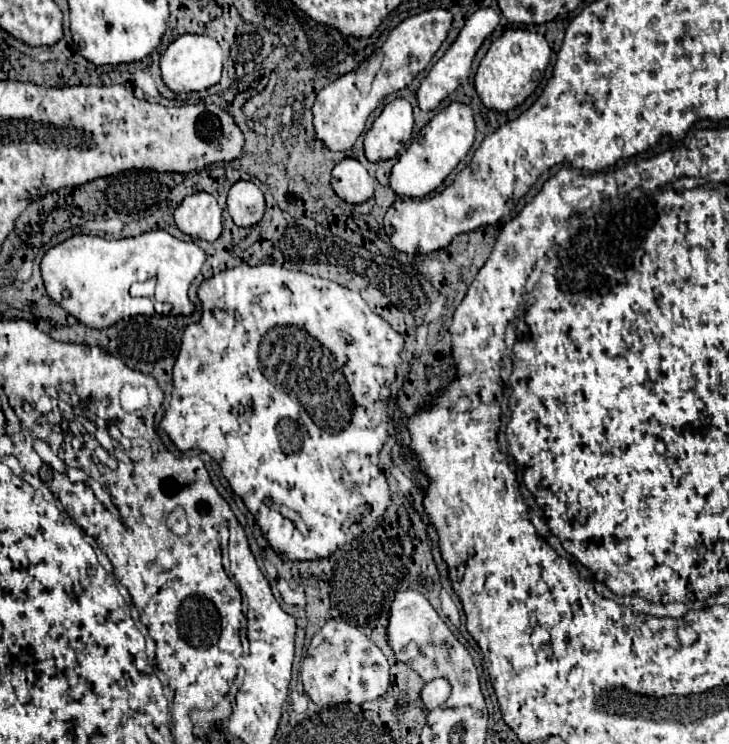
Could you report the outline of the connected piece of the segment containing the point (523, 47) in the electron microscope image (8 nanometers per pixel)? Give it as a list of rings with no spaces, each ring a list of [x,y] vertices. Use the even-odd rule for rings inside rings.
[[[509,28],[497,40],[491,42],[487,54],[483,56],[477,72],[475,72],[475,92],[479,100],[487,108],[495,108],[497,112],[513,110],[523,104],[525,98],[533,94],[537,84],[543,78],[543,72],[549,64],[551,48],[545,36],[525,30],[525,28]]]

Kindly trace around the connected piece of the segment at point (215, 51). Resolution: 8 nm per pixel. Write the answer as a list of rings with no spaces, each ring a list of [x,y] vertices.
[[[183,34],[177,40],[173,40],[167,50],[161,54],[161,78],[165,86],[173,92],[195,92],[195,90],[207,90],[215,86],[221,78],[223,68],[223,52],[217,44],[217,40],[209,36],[199,34]]]

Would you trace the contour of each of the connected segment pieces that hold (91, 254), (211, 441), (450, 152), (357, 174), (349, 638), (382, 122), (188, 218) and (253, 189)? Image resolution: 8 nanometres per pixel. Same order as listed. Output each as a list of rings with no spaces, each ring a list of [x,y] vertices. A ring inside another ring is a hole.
[[[165,230],[121,240],[77,234],[43,256],[41,274],[47,282],[47,294],[63,310],[89,328],[109,328],[123,318],[155,314],[154,303],[149,298],[129,296],[129,286],[133,282],[141,282],[141,278],[157,278],[155,300],[171,304],[173,316],[191,314],[193,302],[189,300],[187,290],[203,262],[205,252],[197,244],[177,240]]]
[[[241,264],[241,266],[235,266],[235,268],[231,268],[231,270],[223,270],[223,272],[215,274],[213,278],[203,280],[203,284],[201,284],[199,290],[197,290],[197,298],[201,300],[203,314],[201,314],[201,320],[199,320],[197,324],[189,324],[189,326],[185,328],[185,332],[183,332],[181,350],[179,350],[177,360],[175,360],[175,366],[173,366],[173,394],[171,394],[171,404],[169,404],[165,416],[163,416],[161,424],[159,424],[159,426],[165,430],[165,434],[171,438],[171,442],[175,444],[175,448],[181,450],[181,452],[185,452],[185,450],[193,450],[193,448],[199,448],[201,452],[207,452],[213,460],[219,462],[223,476],[225,476],[227,482],[231,484],[231,490],[233,490],[233,492],[235,492],[235,494],[245,502],[247,510],[255,516],[257,526],[261,528],[263,536],[267,538],[267,542],[269,542],[269,546],[275,550],[275,554],[279,554],[279,556],[285,558],[285,560],[297,560],[297,562],[303,562],[303,560],[319,560],[319,558],[327,558],[327,556],[331,556],[333,552],[341,550],[347,542],[359,538],[363,532],[369,532],[369,530],[377,528],[377,526],[383,522],[383,514],[385,514],[385,510],[387,510],[389,504],[391,504],[391,490],[389,490],[389,484],[387,484],[385,476],[383,476],[381,470],[379,470],[379,452],[381,452],[383,444],[387,442],[387,400],[389,400],[389,394],[391,394],[391,384],[395,382],[395,370],[397,370],[397,366],[401,364],[401,356],[399,356],[399,352],[401,352],[401,348],[403,348],[403,336],[401,336],[397,330],[393,330],[391,324],[385,322],[379,314],[375,314],[375,312],[367,306],[367,302],[365,302],[357,292],[353,292],[353,290],[341,286],[341,284],[335,284],[335,282],[331,282],[331,280],[325,280],[325,278],[319,278],[319,276],[311,276],[311,274],[305,274],[305,272],[285,270],[285,268],[275,266],[275,264],[257,264],[257,266]],[[281,506],[291,508],[291,510],[295,510],[295,512],[301,516],[301,520],[305,522],[305,526],[307,526],[307,530],[309,530],[307,536],[303,536],[303,534],[295,528],[295,524],[293,524],[291,520],[287,520],[285,516],[281,516],[281,512],[279,512]]]
[[[451,102],[447,108],[437,112],[411,142],[411,146],[397,158],[391,168],[389,186],[395,194],[407,198],[421,198],[431,194],[443,184],[443,180],[455,170],[455,166],[467,156],[475,140],[473,110],[467,104]]]
[[[343,158],[331,172],[331,186],[349,204],[361,204],[373,196],[373,178],[355,158]]]
[[[335,618],[325,622],[325,626],[313,636],[311,646],[307,650],[307,656],[303,658],[301,680],[305,693],[317,704],[317,706],[331,706],[331,704],[349,703],[363,704],[369,700],[375,700],[375,696],[385,696],[387,688],[391,686],[389,680],[389,668],[387,658],[383,652],[369,642],[359,628],[347,624],[343,618]]]
[[[395,98],[375,118],[365,134],[365,156],[369,162],[395,158],[409,142],[413,130],[413,108],[407,100]]]
[[[195,192],[177,206],[175,224],[187,236],[213,242],[223,230],[223,210],[213,194]]]
[[[239,180],[227,194],[227,210],[237,226],[253,226],[265,214],[263,192],[253,182]]]

